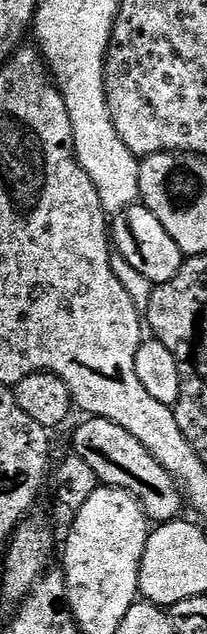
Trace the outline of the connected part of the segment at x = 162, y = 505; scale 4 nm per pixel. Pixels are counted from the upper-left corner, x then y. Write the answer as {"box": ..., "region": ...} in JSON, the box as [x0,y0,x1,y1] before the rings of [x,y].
{"box":[71,417,186,524],"region":[[[95,417],[83,421],[85,423],[72,435],[71,450],[90,464],[90,469],[94,469],[103,486],[117,487],[134,496],[153,524],[169,523],[172,519],[181,518],[180,506],[183,508],[186,500],[176,479],[170,477],[162,465],[158,465],[150,449],[146,449],[138,437],[130,437],[130,433],[126,433],[122,425],[114,425],[114,421]]]}

